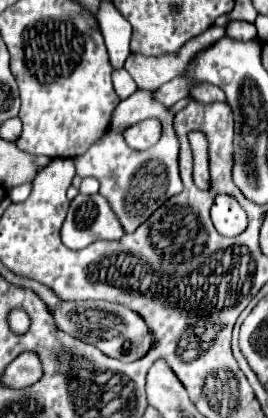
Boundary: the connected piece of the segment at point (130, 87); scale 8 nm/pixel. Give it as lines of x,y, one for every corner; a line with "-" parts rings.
118,69
118,71
114,71
114,73
112,73
112,83
114,83
116,95
118,95
120,99
130,97
130,95
138,89
136,83
134,83
134,79
128,75
126,69

